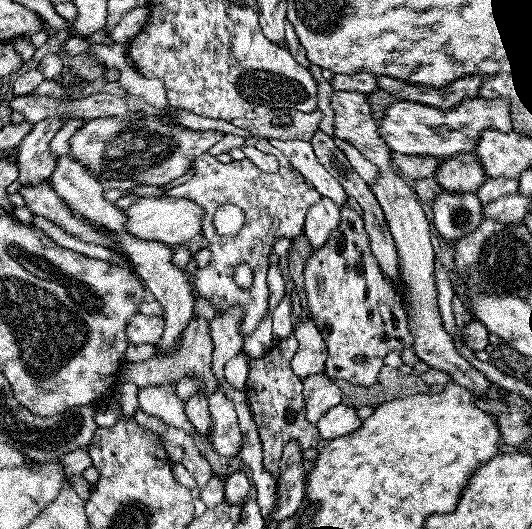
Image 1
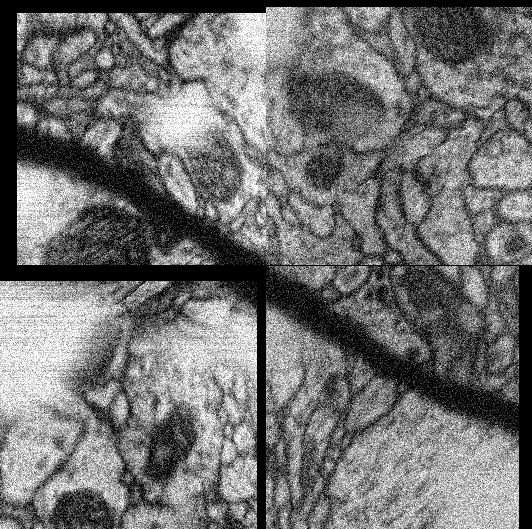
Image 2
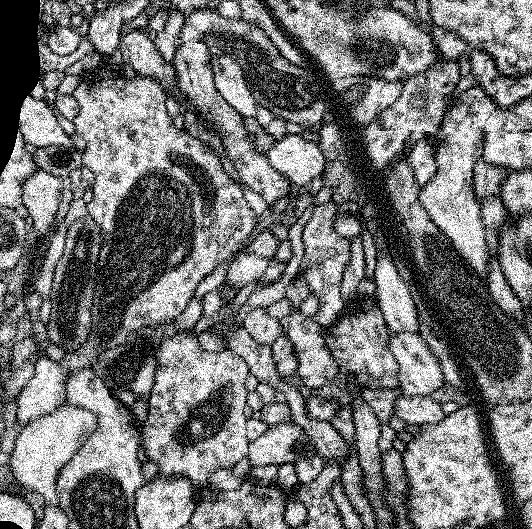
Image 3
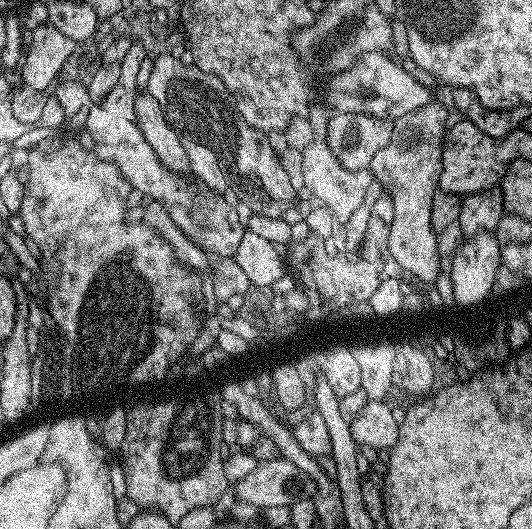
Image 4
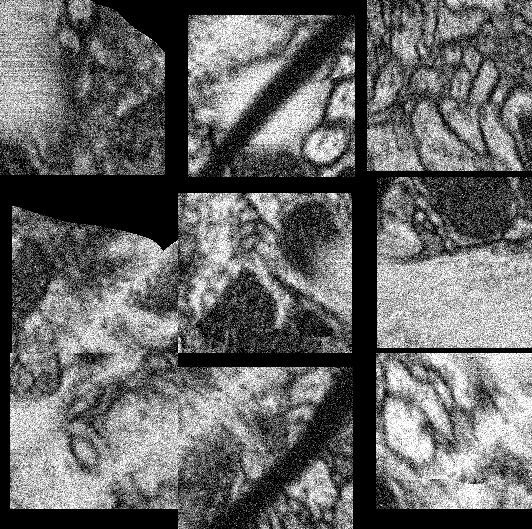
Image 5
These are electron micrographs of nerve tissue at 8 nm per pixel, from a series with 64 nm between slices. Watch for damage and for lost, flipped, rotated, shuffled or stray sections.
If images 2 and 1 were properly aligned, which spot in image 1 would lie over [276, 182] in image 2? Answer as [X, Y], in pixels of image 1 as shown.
[245, 132]

